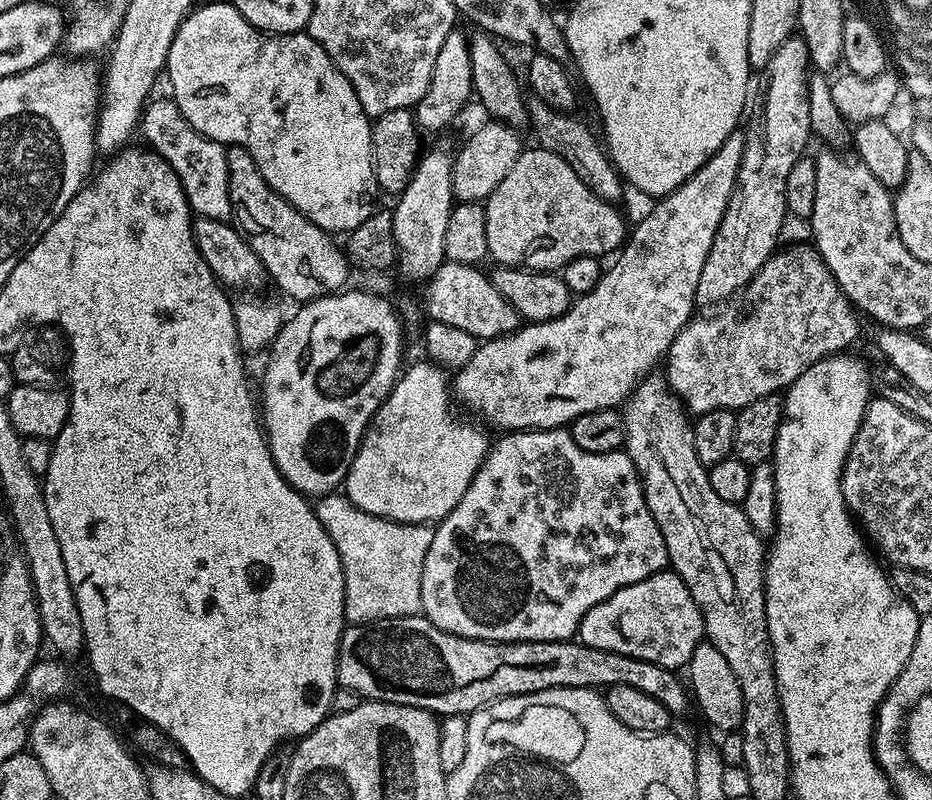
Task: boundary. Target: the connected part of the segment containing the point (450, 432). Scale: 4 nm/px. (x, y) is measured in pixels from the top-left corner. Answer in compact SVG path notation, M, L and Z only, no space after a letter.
M431 362L423 363L412 364L409 368L407 365L401 371L392 391L373 414L372 423L360 441L360 449L348 467L342 492L358 510L371 516L399 524L432 526L458 506L462 494L466 494L474 474L490 451L490 439L479 423L471 424L452 413L454 400L450 395L449 377L444 377L447 376L445 369Z

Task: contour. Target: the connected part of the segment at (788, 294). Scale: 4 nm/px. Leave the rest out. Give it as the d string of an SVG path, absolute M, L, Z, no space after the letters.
M805 242L793 248L783 248L773 252L762 270L758 270L758 274L754 274L752 281L739 293L740 305L737 308L709 320L693 318L678 338L674 338L666 357L666 379L668 387L689 413L723 408L739 410L750 402L758 402L758 398L783 393L802 373L810 370L810 366L851 349L848 347L859 338L861 317L836 285L815 247Z

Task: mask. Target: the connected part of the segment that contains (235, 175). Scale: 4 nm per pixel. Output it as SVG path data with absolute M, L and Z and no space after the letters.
M229 147L226 152L226 168L229 171L229 198L232 220L244 235L244 240L258 254L267 279L272 280L296 302L316 300L319 296L331 296L343 289L348 280L347 259L336 249L331 235L305 218L298 209L290 206L262 178L258 162L250 158L250 150Z

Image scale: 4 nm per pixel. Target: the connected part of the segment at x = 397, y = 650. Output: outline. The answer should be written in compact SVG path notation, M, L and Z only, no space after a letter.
M417 614L414 616L399 616L398 618L390 618L389 620L378 620L371 624L354 624L348 627L345 627L343 634L340 635L340 645L338 646L338 658L336 659L336 679L338 681L339 687L341 689L349 688L352 692L357 692L357 697L363 698L364 700L381 700L382 702L386 702L387 704L405 704L406 706L414 706L415 708L424 708L427 712L431 712L435 714L437 717L443 718L445 716L458 716L461 714L471 714L476 711L478 708L484 708L488 704L493 704L495 700L505 700L508 696L521 696L522 694L526 694L527 692L541 692L542 690L550 690L551 688L590 688L593 690L607 690L613 688L616 684L618 686L634 686L634 690L642 690L642 694L650 694L650 698L658 698L658 702L662 702L662 706L666 706L666 710L673 717L680 716L684 711L687 710L688 704L690 708L690 692L686 687L685 681L683 679L680 680L675 671L670 668L663 668L662 666L658 666L654 662L642 662L642 658L630 658L626 654L618 654L617 652L611 652L610 650L598 650L597 648L588 648L585 644L581 644L579 642L569 642L567 640L525 640L523 642L497 642L495 640L471 640L470 638L466 638L465 636L455 636L454 634L450 634L446 630L442 630L438 626L434 626L429 622L428 617L423 614Z

